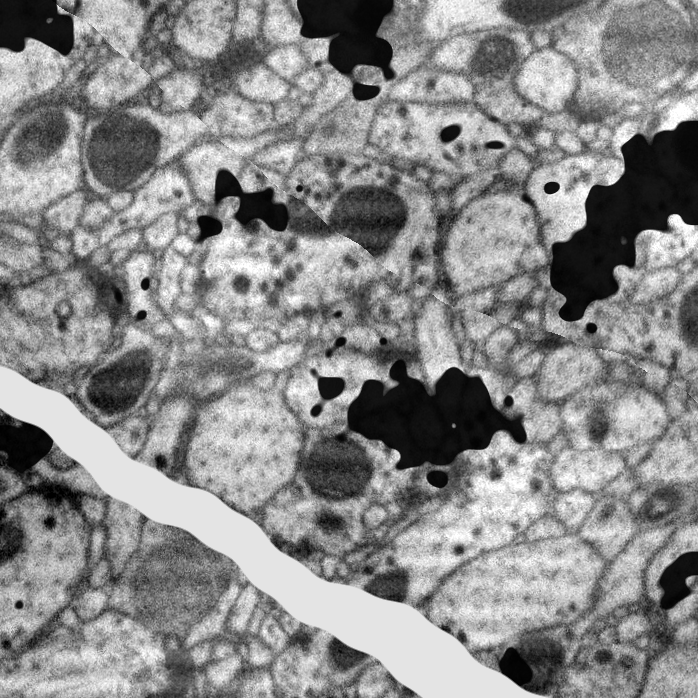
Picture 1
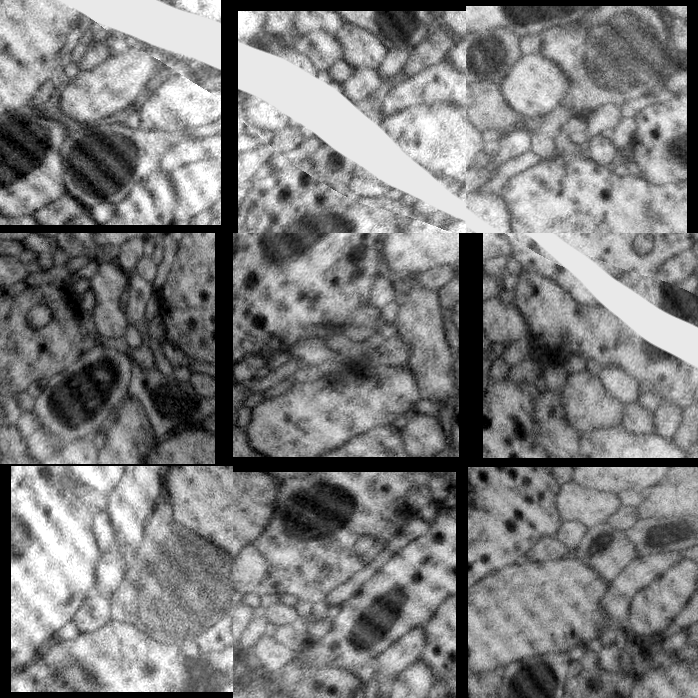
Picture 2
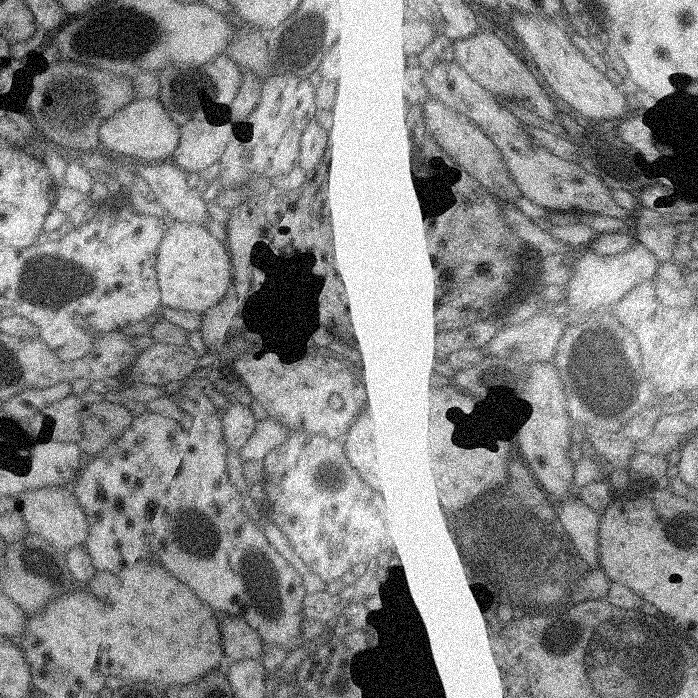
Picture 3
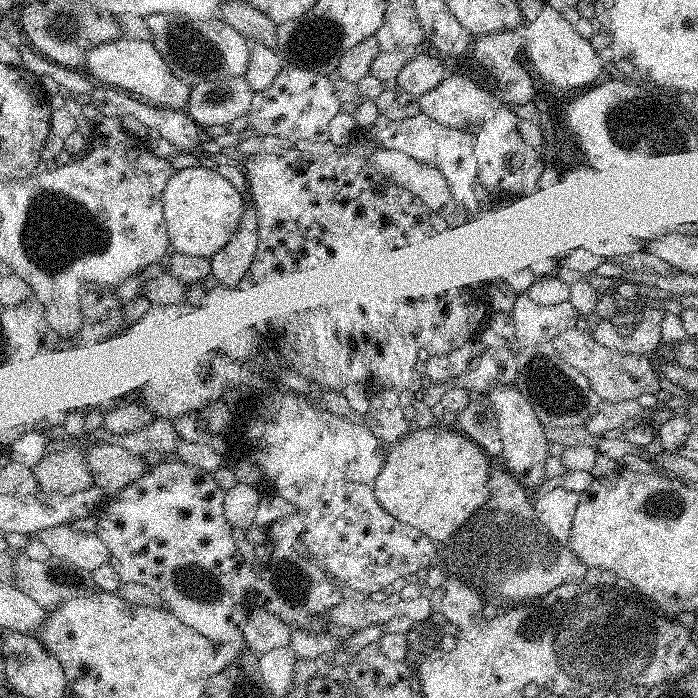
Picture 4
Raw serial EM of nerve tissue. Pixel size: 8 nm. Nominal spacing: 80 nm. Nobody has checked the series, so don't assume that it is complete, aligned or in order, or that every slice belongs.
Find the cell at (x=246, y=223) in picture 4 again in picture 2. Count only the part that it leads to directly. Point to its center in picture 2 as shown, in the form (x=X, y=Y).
(x=420, y=324)

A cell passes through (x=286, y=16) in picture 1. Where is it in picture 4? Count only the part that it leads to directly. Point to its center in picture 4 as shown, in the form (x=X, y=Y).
(x=400, y=28)

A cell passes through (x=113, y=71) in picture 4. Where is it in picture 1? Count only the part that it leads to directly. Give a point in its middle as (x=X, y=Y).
(x=545, y=79)

